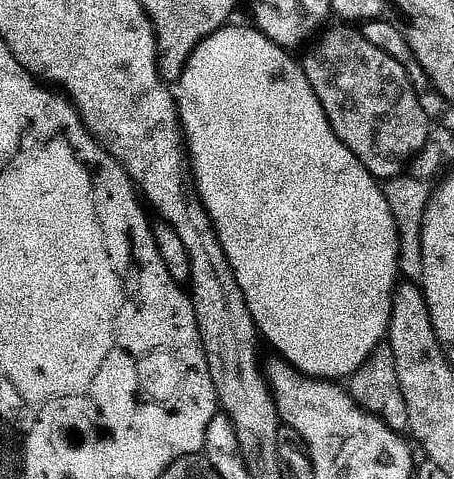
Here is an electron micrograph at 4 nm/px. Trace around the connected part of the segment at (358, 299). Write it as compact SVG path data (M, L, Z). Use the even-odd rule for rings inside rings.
M227 24L201 42L190 55L190 63L186 63L186 67L180 67L178 71L181 77L175 85L174 96L186 145L190 150L190 165L200 165L194 177L204 177L204 181L198 186L198 189L212 189L212 185L208 185L208 173L236 173L236 181L244 177L244 185L236 185L236 193L240 193L240 189L248 189L248 185L252 185L252 193L260 193L260 213L264 213L264 217L272 217L272 241L276 241L276 245L272 245L272 253L276 253L276 249L308 249L308 245L320 245L320 309L314 309L305 318L300 315L300 311L296 311L293 319L286 315L283 320L276 320L274 313L268 309L247 309L247 314L255 321L256 328L263 340L265 342L267 340L274 346L276 351L274 353L301 374L313 379L344 381L353 376L377 346L383 344L387 338L392 313L392 296L401 280L399 229L395 225L390 205L384 198L381 182L373 178L370 171L366 171L366 167L358 161L354 153L340 142L337 135L334 135L330 121L318 101L313 82L308 82L309 74L302 67L298 67L295 56L289 50L283 49L282 46L270 40L259 29L255 27L247 29L244 25L236 24ZM208 165L232 165L232 169L208 169ZM280 237L320 237L320 241L280 241Z

